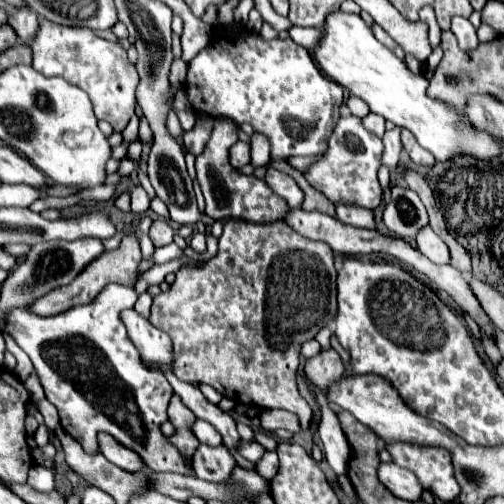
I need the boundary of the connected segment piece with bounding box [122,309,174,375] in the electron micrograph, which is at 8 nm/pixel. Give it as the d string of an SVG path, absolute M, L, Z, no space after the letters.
M134 309L122 311L122 319L132 343L140 353L142 365L160 375L174 371L174 351L170 335L154 327L148 319L140 317Z

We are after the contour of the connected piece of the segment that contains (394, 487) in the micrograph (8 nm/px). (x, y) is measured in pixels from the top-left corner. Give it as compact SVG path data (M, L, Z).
M382 463L378 469L378 479L400 499L420 501L424 487L418 483L416 475L396 463Z

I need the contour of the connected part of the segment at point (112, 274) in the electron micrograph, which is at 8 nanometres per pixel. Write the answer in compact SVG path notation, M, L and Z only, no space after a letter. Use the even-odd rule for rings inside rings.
M126 235L120 243L118 249L104 253L102 257L94 259L94 263L90 263L70 285L58 287L46 295L42 295L40 299L36 299L32 305L28 305L28 311L34 315L58 315L74 305L82 305L82 303L90 303L90 299L94 299L94 295L98 291L102 291L102 287L106 287L108 283L120 283L120 285L134 285L136 283L136 275L138 275L138 265L142 261L142 253L140 253L140 239L136 235Z

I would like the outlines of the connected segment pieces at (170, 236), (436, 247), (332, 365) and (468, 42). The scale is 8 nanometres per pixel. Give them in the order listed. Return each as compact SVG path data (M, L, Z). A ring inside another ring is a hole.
M154 221L150 227L150 239L156 247L164 247L174 241L174 229L166 221Z
M424 227L416 233L414 237L416 241L416 247L422 255L426 255L428 259L432 259L434 263L438 265L444 265L450 261L450 251L448 251L448 245L430 229L430 227Z
M328 349L306 361L304 375L312 387L318 387L326 395L328 387L336 383L338 379L342 379L344 365L342 365L340 355L334 349Z
M452 17L452 33L458 39L458 45L462 49L474 49L478 45L478 37L476 37L476 29L474 25L464 19L464 17Z

